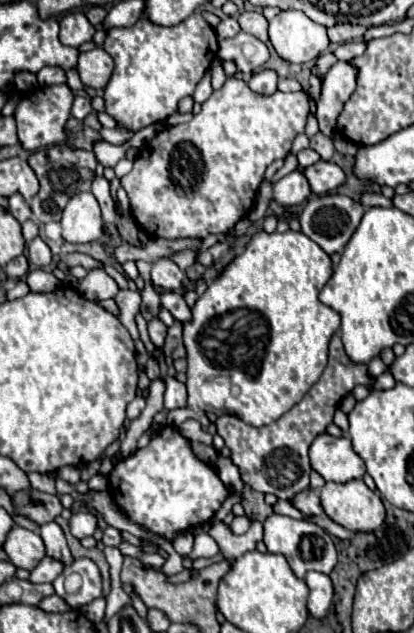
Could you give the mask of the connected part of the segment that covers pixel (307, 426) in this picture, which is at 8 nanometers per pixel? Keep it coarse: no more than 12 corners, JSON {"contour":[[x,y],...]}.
{"contour":[[332,335],[316,385],[278,421],[220,415],[246,485],[290,499],[310,483],[308,449],[342,397],[372,387]]}

